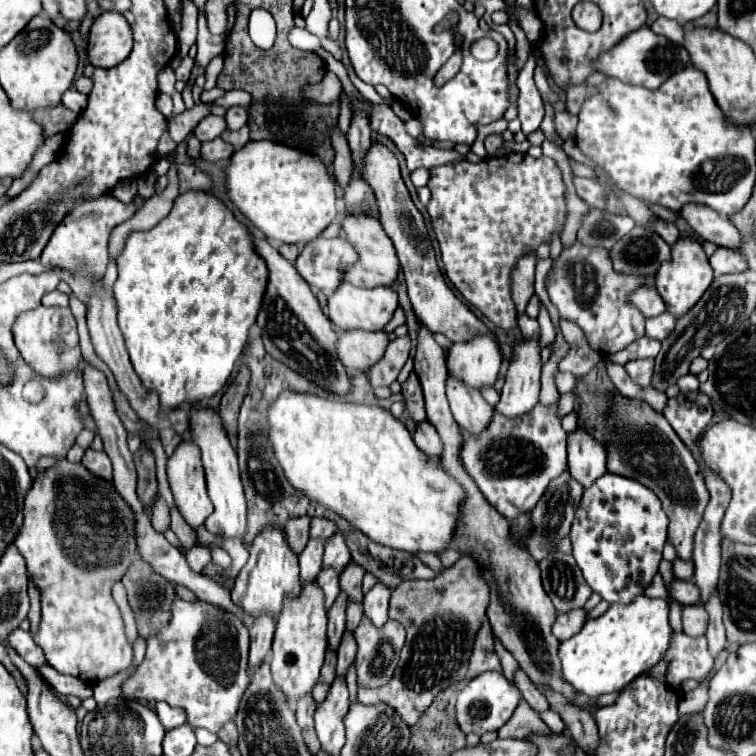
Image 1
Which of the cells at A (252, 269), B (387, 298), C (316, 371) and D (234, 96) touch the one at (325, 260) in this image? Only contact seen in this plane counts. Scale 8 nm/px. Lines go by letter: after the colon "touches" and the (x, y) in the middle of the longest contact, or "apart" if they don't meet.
A: apart
B: touches (337, 288)
C: touches (303, 277)
D: apart

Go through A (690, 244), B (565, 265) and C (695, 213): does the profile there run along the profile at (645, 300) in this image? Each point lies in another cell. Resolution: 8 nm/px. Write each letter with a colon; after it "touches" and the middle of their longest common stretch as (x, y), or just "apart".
A: touches (661, 297)
B: touches (633, 303)
C: apart

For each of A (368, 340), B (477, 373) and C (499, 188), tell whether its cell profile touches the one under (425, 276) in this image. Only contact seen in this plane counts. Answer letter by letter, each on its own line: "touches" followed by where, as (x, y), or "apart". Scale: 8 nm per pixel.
A: apart
B: touches (473, 336)
C: touches (466, 301)

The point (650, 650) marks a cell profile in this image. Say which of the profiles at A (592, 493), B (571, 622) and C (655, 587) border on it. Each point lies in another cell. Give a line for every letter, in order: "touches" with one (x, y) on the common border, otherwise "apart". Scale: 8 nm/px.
A: touches (627, 603)
B: touches (575, 634)
C: touches (655, 597)

